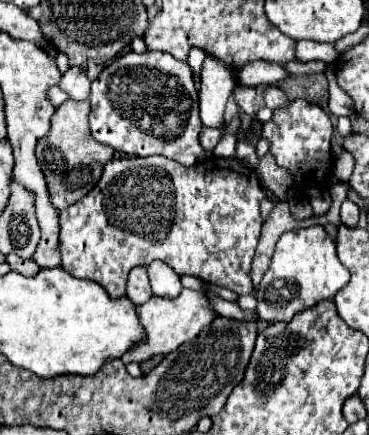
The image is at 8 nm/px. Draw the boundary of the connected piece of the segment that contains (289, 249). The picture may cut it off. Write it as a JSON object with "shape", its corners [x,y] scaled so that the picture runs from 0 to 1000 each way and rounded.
{"shape":[[[875,517],[772,531],[751,554],[740,605],[713,632],[702,669],[696,724],[724,743],[783,738],[805,715],[859,701],[870,687],[902,687],[908,674],[946,646],[946,623],[924,609],[908,554],[886,540]]]}

